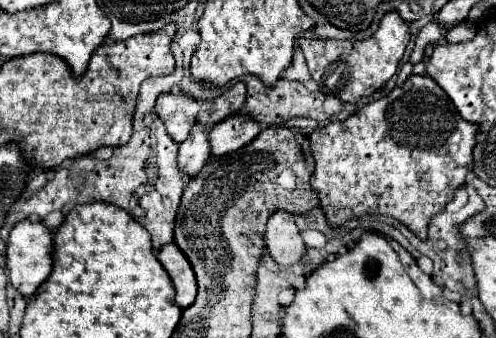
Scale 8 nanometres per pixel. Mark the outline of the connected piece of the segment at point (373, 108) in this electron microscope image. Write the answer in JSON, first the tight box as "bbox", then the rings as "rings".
{"bbox":[309,74,477,240],"rings":[[[411,74],[403,86],[395,86],[387,96],[365,104],[347,120],[315,128],[309,134],[315,158],[311,186],[319,194],[327,222],[331,226],[343,226],[361,214],[387,214],[405,224],[417,238],[425,240],[431,216],[445,208],[455,188],[465,184],[465,176],[473,168],[471,150],[475,146],[475,132],[477,126],[461,118],[441,86],[427,74]]]}

